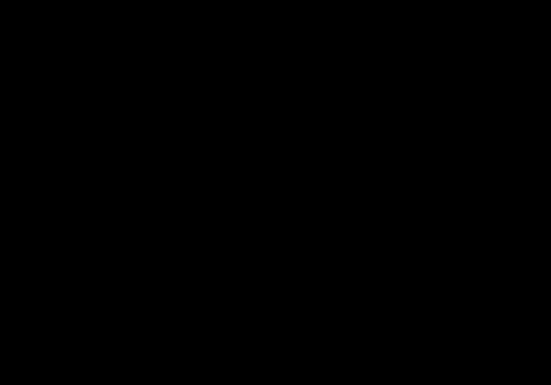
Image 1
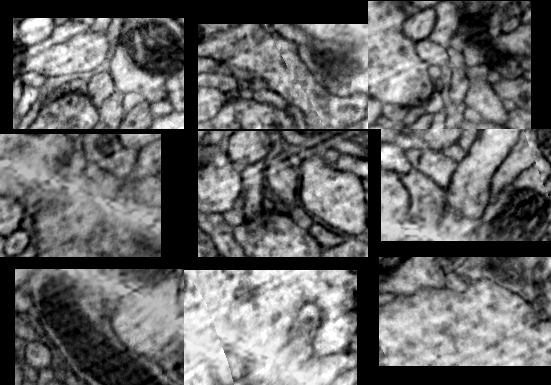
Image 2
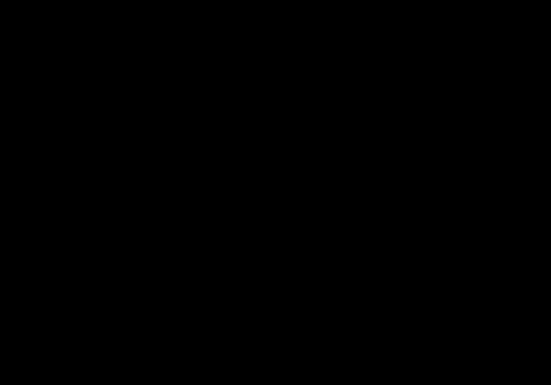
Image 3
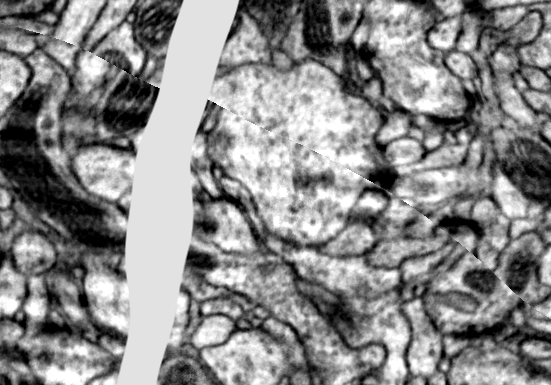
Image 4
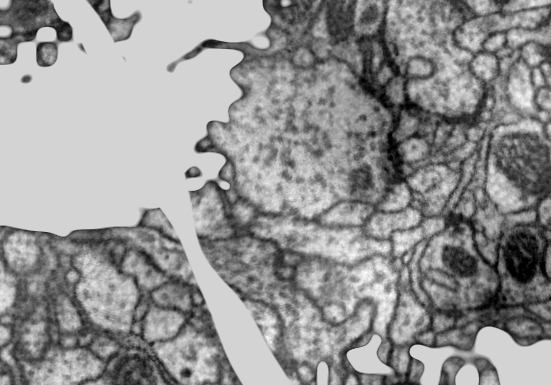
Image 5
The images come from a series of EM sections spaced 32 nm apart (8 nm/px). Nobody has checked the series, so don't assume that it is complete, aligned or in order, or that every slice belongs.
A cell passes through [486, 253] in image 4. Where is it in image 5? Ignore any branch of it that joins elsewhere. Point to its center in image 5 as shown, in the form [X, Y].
[488, 249]

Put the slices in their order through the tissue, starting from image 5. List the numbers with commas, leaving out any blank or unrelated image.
5, 4, 2

